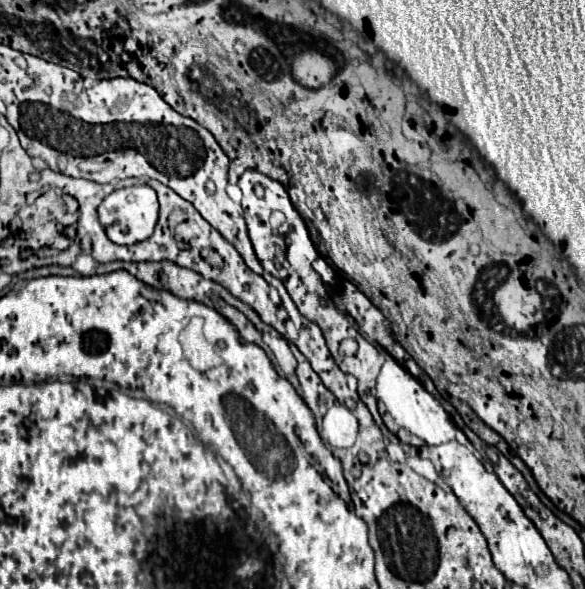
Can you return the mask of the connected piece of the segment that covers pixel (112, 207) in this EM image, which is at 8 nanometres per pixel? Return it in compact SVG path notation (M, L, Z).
M147 184L115 190L99 206L99 222L105 228L109 240L115 242L115 244L135 244L135 242L147 240L155 230L157 216L159 216L157 194Z

